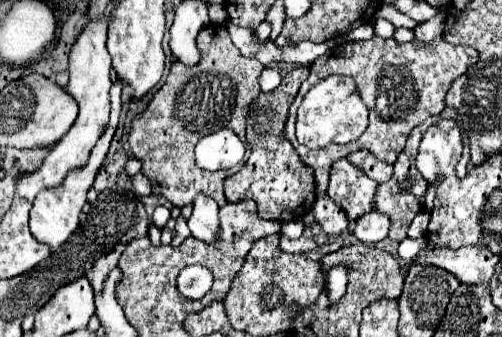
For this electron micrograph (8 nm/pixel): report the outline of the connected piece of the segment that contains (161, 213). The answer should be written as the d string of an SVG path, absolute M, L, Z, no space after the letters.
M155 207L155 211L153 211L153 215L151 215L151 221L153 221L153 225L157 227L157 229L165 229L165 225L167 225L167 221L169 221L169 209L167 207Z

